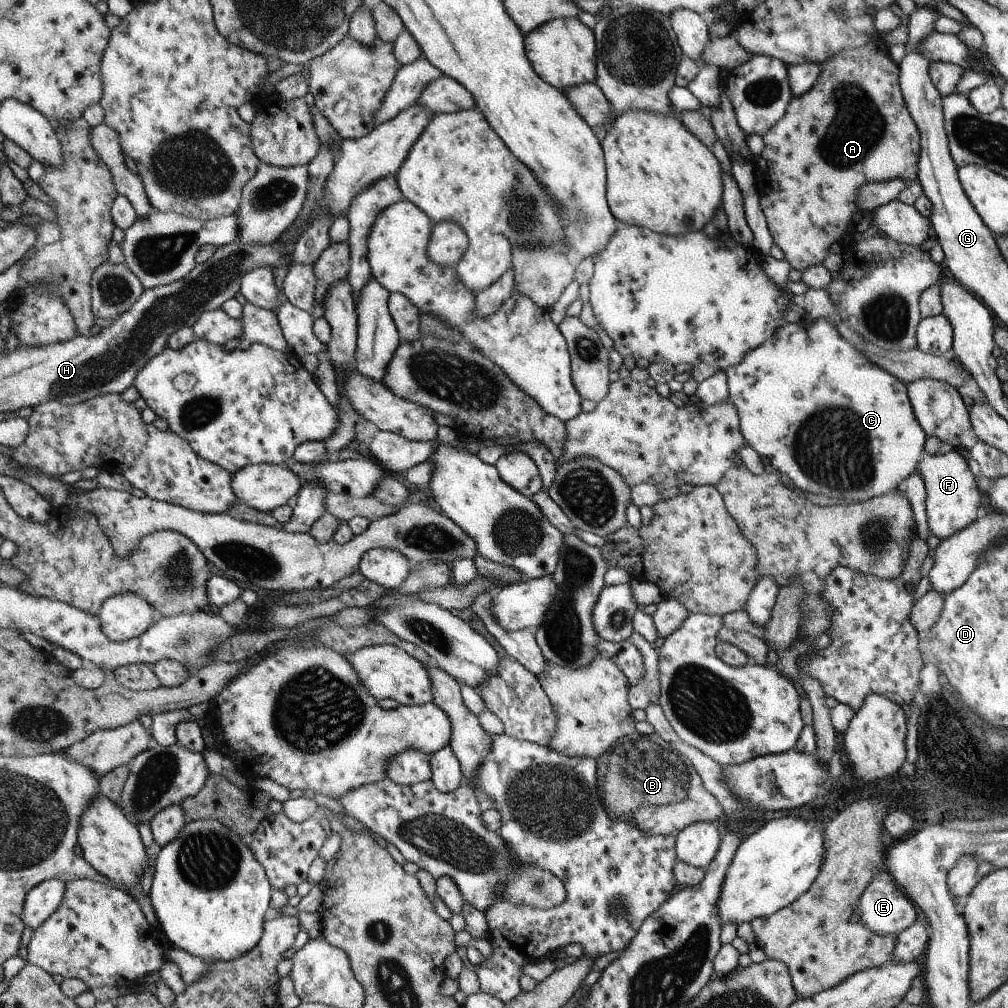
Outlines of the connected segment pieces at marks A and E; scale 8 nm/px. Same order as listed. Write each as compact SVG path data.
M873 40L868 44L855 49L844 49L835 54L834 57L824 61L822 73L819 74L819 80L816 84L799 97L794 97L790 106L784 113L784 116L776 122L774 128L764 134L764 148L759 155L753 157L753 163L758 166L760 176L764 178L764 183L759 184L758 191L760 196L760 206L765 214L767 225L773 242L784 252L786 260L791 264L794 273L802 272L812 265L822 264L822 260L828 256L828 246L834 242L844 243L846 238L854 230L850 222L852 215L858 212L858 192L867 182L891 181L900 179L906 183L916 181L918 178L918 165L921 150L921 136L912 118L908 112L899 83L899 65L892 61L886 52L882 52Z
M881 876L868 884L859 902L855 903L854 911L860 912L859 921L877 935L901 933L918 918L913 902L888 876Z

